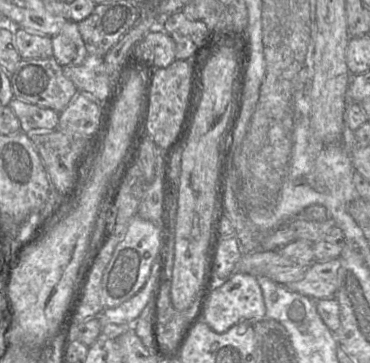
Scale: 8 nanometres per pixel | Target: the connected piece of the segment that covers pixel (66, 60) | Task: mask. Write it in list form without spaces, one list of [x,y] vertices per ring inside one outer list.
[[[67,21],[51,40],[53,58],[62,67],[80,65],[88,55],[77,22]]]

